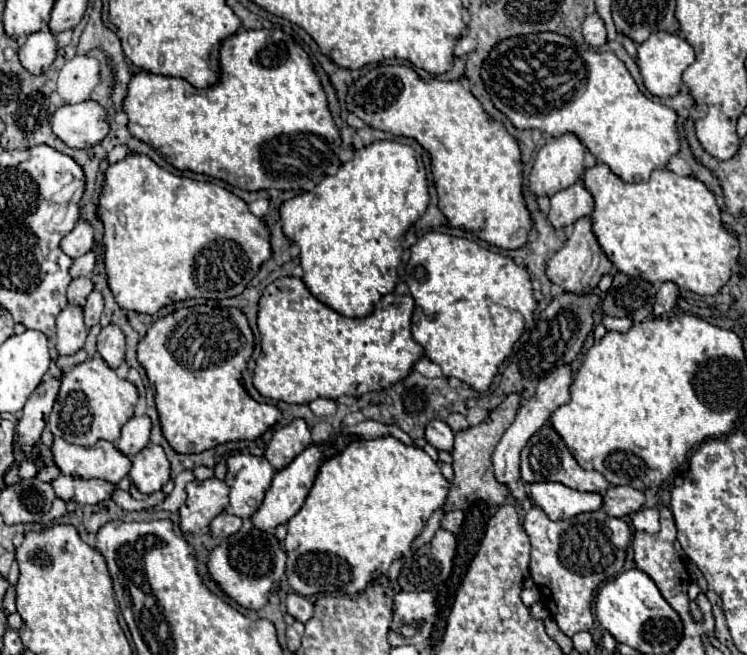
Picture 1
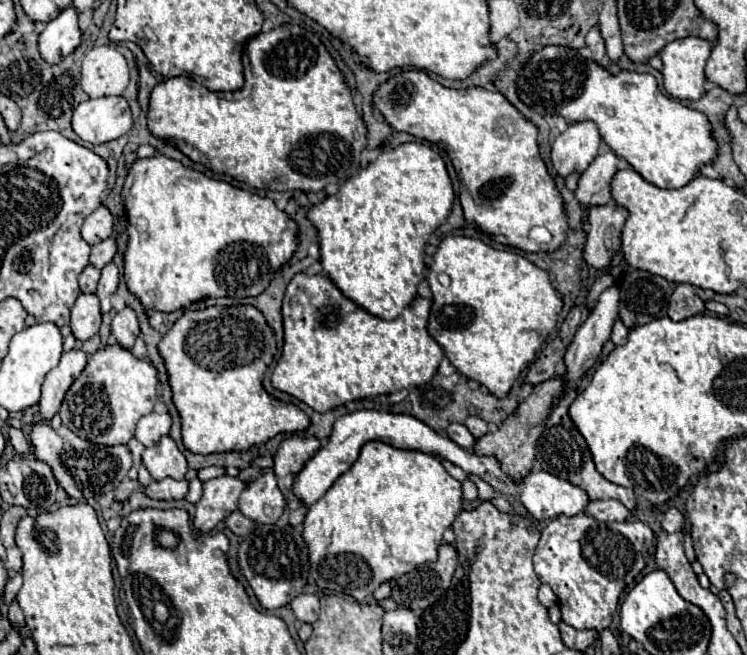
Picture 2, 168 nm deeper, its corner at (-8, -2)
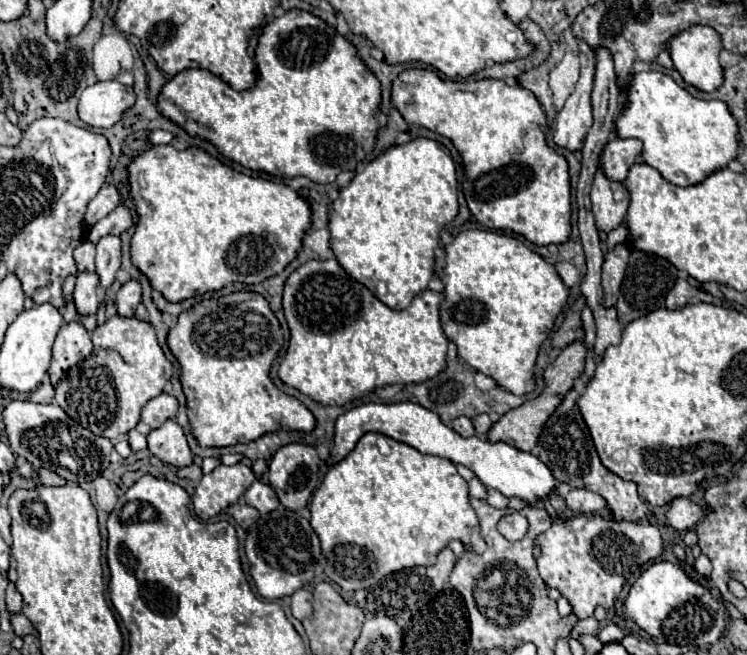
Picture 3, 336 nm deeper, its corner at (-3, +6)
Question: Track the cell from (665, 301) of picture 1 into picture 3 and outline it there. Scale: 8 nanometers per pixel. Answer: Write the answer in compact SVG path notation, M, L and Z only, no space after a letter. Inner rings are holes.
M679 279L665 299L667 309L683 309L693 303L715 303L715 299L709 293L691 287L685 279Z

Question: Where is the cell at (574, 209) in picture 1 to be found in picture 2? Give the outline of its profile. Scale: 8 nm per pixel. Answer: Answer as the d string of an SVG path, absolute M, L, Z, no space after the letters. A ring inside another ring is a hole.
M608 151L598 155L590 163L590 167L582 173L576 189L576 199L580 201L580 205L592 207L592 205L608 205L612 201L610 183L618 171L618 161L620 159L612 151Z

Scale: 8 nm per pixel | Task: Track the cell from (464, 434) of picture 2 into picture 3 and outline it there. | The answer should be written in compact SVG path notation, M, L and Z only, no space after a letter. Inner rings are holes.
M457 417L457 419L453 421L453 429L455 429L461 437L473 437L473 435L475 435L473 423L471 423L471 419L467 419L467 417Z

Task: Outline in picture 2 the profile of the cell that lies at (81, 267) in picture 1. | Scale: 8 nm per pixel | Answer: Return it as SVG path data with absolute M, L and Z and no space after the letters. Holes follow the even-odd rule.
M108 237L104 241L100 241L98 245L92 247L92 253L90 253L90 263L98 269L102 269L108 261L112 261L116 255L116 239L114 237Z

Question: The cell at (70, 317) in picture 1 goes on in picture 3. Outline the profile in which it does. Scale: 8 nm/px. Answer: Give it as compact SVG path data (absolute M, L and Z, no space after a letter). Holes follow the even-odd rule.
M79 273L75 283L75 309L79 315L93 315L97 313L99 305L103 303L105 289L99 283L99 277L95 273Z

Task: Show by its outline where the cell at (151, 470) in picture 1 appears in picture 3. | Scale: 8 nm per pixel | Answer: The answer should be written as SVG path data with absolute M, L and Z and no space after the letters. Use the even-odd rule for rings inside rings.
M167 419L159 429L147 435L149 451L167 465L173 467L187 467L193 463L193 455L189 451L187 439L183 429L177 425L175 419Z

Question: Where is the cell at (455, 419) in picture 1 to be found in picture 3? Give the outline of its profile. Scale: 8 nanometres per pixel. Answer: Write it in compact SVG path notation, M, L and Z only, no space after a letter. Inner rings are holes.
M477 415L477 417L473 419L473 425L475 425L477 437L485 437L487 431L489 431L489 427L491 427L491 419L489 419L487 415Z

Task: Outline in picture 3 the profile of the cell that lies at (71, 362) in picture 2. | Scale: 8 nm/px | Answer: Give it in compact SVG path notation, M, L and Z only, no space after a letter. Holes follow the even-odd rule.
M67 323L61 327L55 345L53 345L53 357L51 365L47 369L51 377L51 385L55 387L57 381L67 373L67 369L75 367L79 361L83 361L91 353L91 337L83 329L81 323Z

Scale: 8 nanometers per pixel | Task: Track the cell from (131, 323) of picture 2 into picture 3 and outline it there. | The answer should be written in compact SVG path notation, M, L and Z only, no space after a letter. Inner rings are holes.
M137 281L125 283L115 299L119 317L133 317L139 303L141 303L141 285Z

